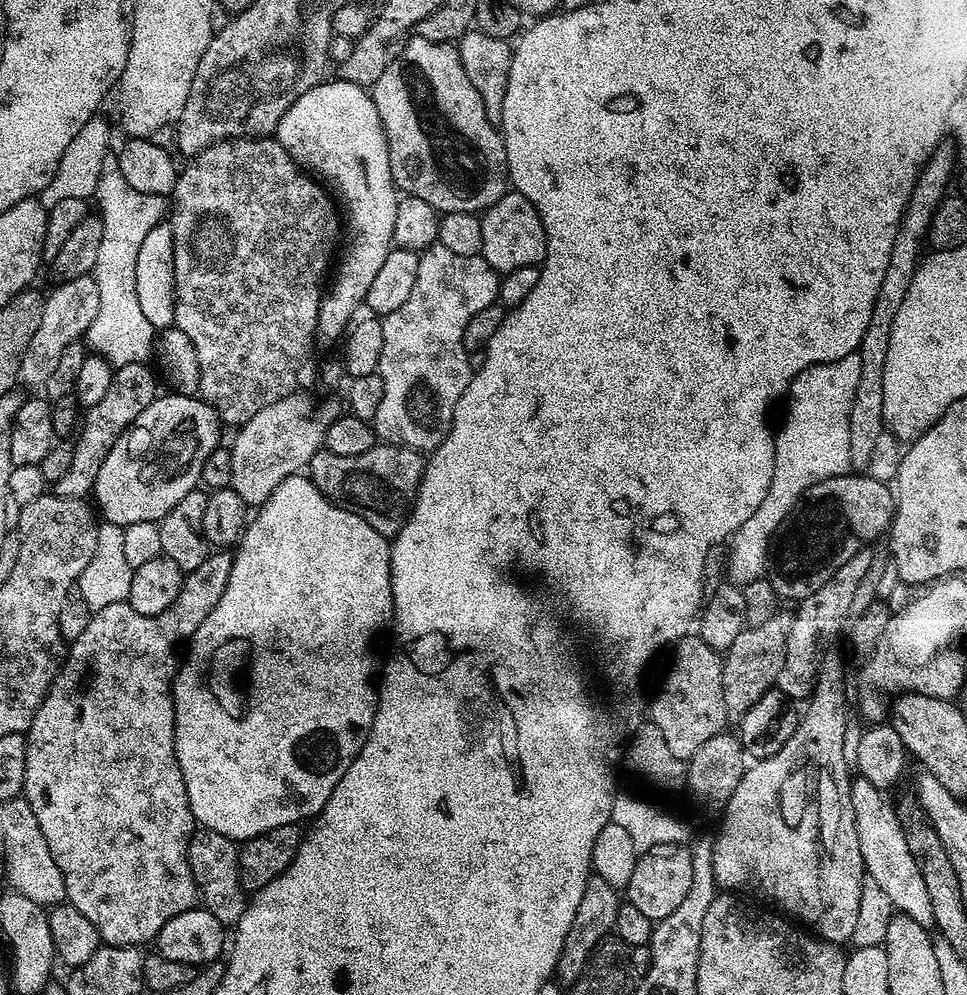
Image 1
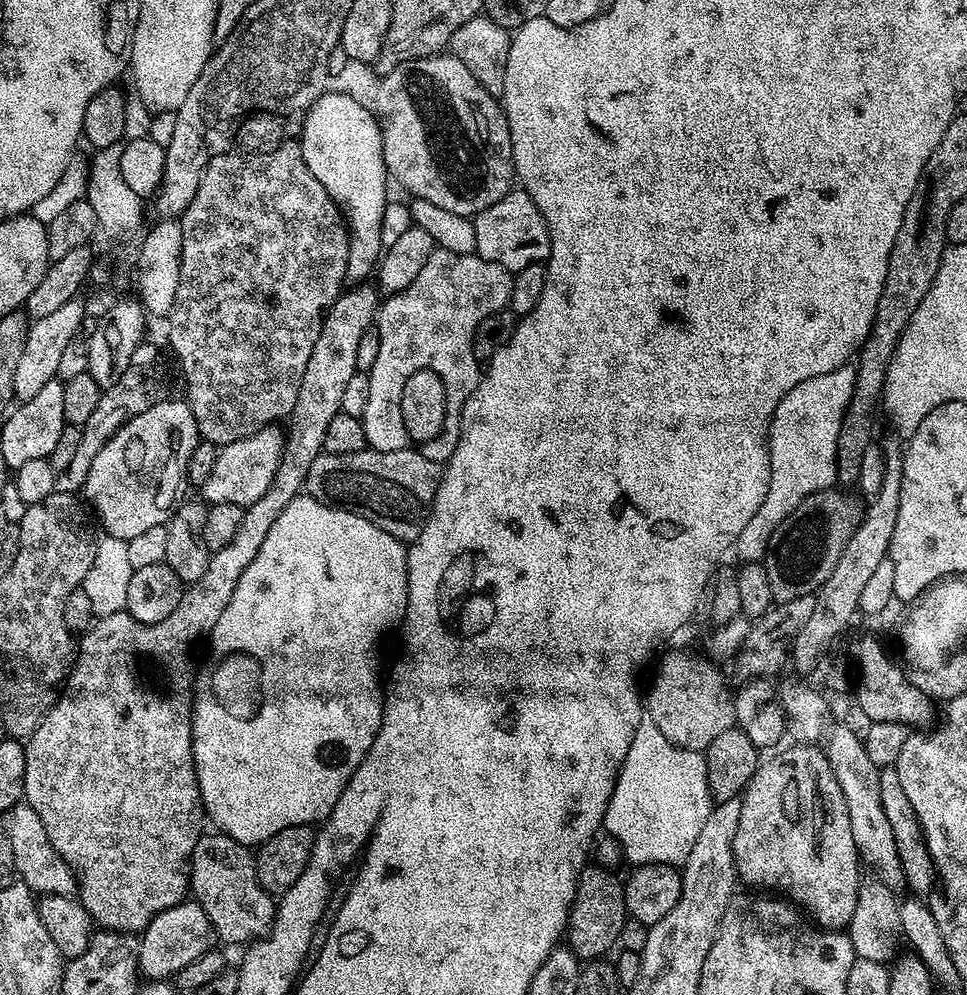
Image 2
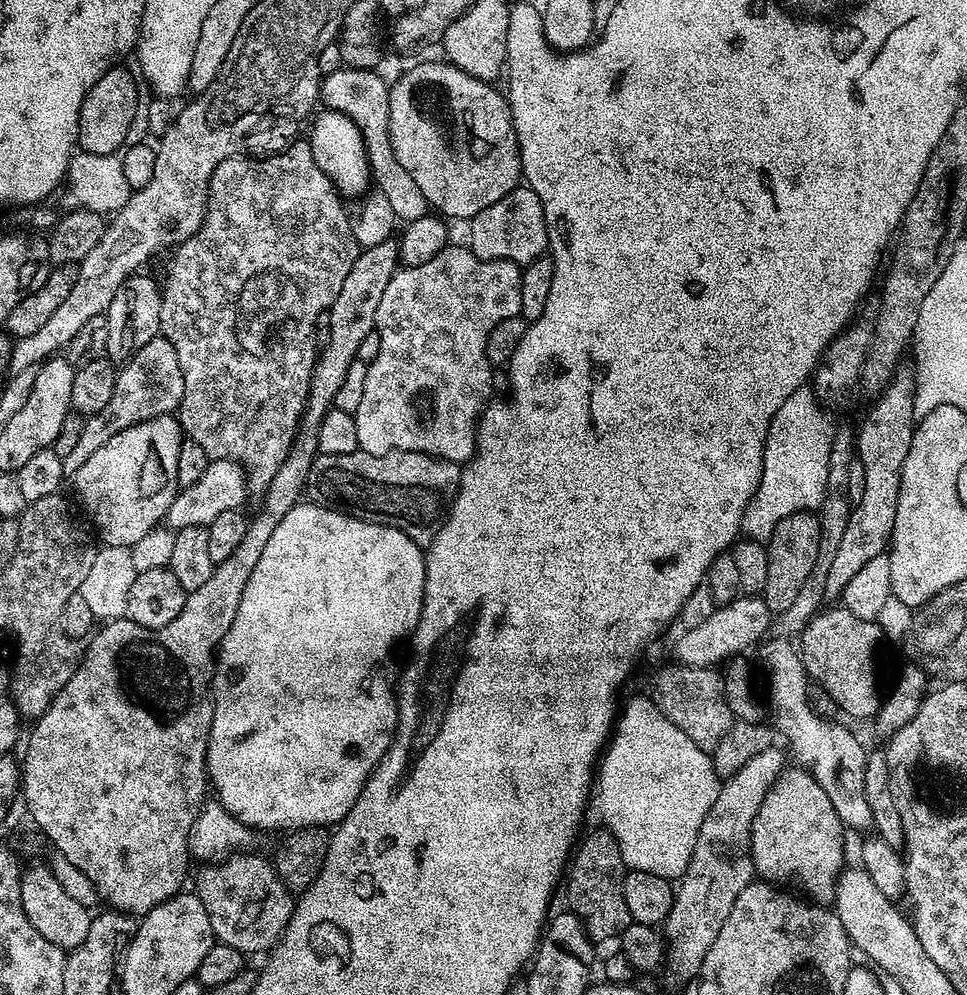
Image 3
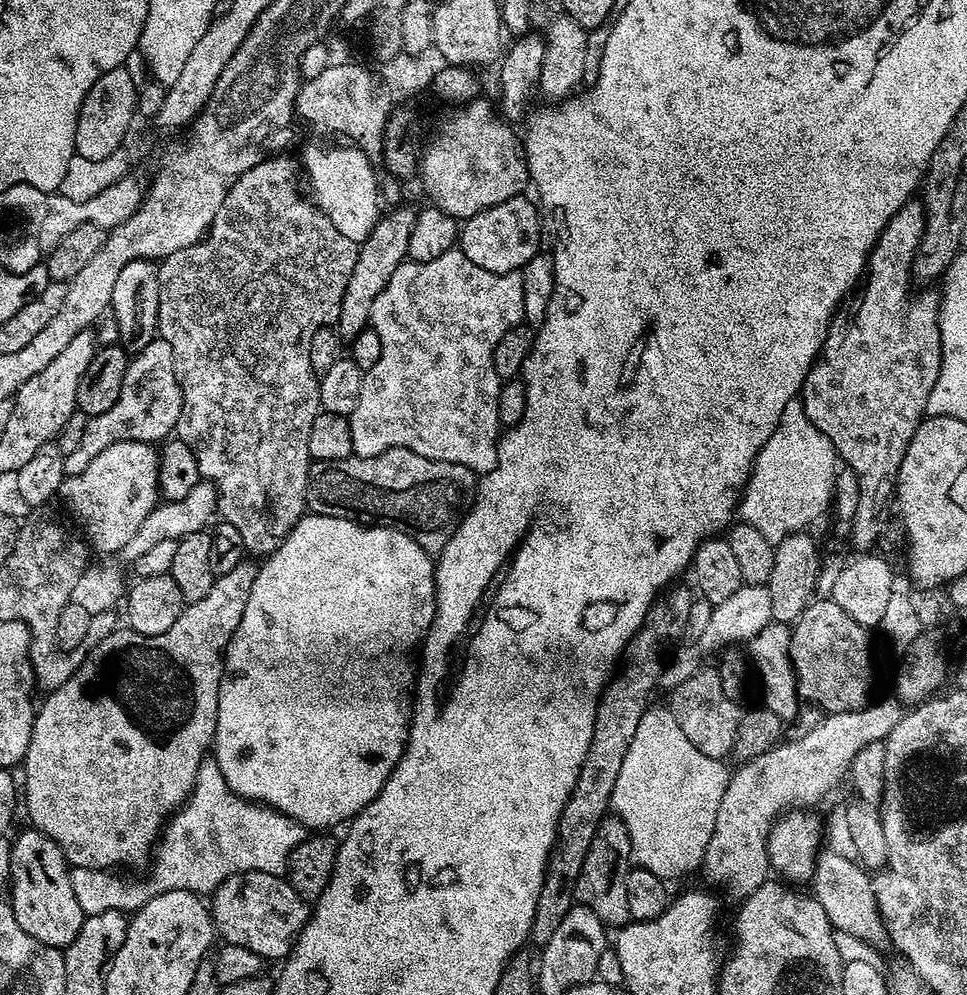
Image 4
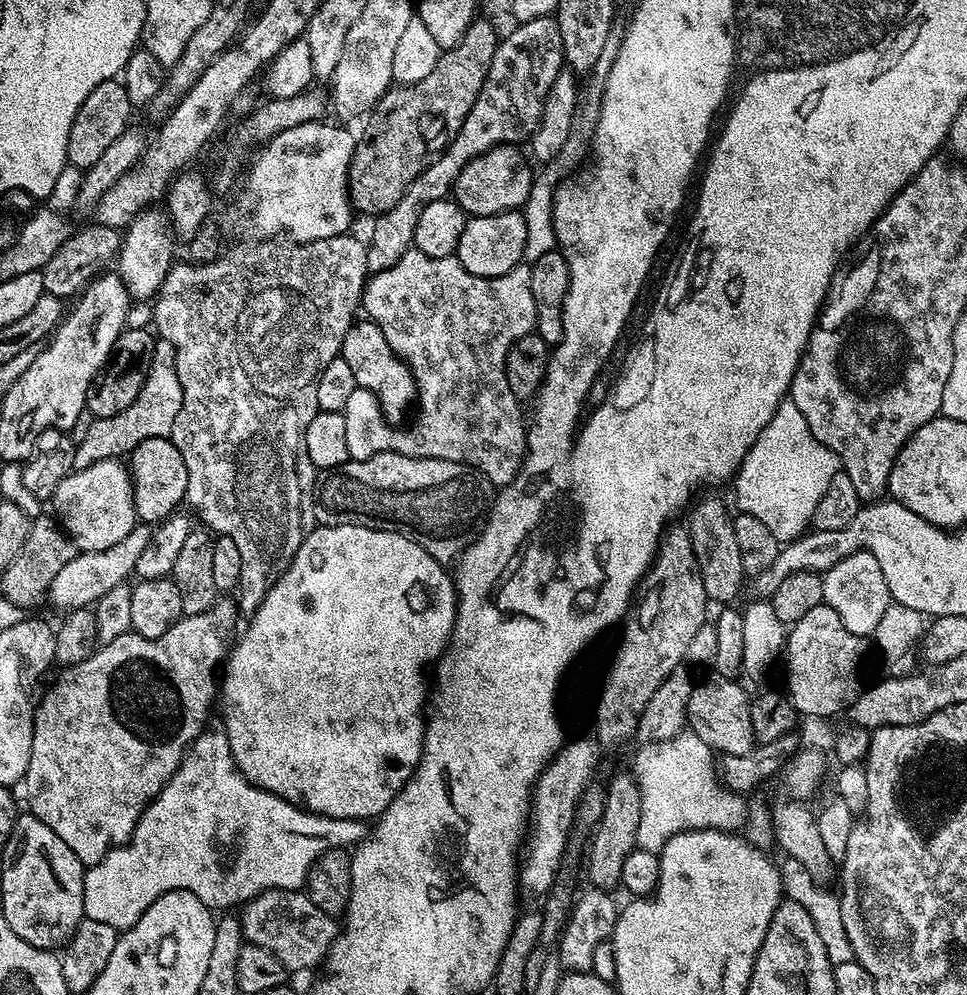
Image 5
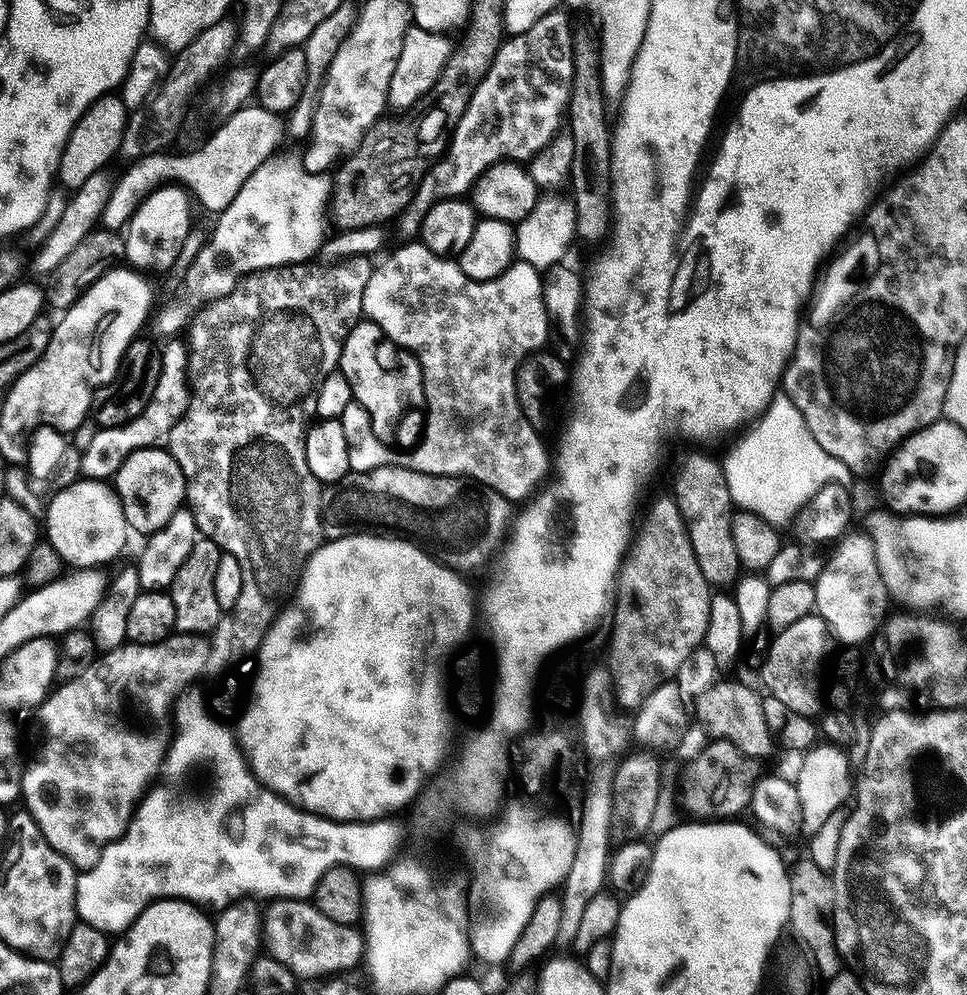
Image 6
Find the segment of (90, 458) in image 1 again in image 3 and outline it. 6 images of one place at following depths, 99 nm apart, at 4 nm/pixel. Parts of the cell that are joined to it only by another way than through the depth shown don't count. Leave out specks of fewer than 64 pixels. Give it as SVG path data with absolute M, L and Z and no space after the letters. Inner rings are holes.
M163 334L150 338L150 342L146 342L146 346L135 352L128 359L128 363L117 371L114 394L110 397L110 402L101 412L85 419L78 443L72 447L70 454L62 457L65 477L75 477L76 472L86 466L86 461L97 450L102 450L102 446L106 446L106 442L110 442L114 434L126 430L131 424L141 424L175 413L183 397L182 366L178 366L178 354L174 354L174 346L170 346Z

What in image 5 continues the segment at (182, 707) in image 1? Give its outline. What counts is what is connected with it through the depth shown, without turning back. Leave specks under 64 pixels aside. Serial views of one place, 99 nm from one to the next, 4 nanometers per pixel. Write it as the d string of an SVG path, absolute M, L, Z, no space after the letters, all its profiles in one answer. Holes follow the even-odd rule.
M345 524L342 526L316 526L309 531L308 537L302 542L298 554L292 560L292 565L280 575L278 582L269 590L263 602L256 607L255 612L251 613L249 620L252 621L249 622L248 629L244 633L242 633L243 631L239 633L239 636L241 635L240 641L238 641L238 636L235 643L231 645L230 651L226 656L226 663L222 668L222 683L218 688L219 703L224 703L224 724L222 724L222 730L228 735L230 750L234 754L234 762L238 766L238 770L251 784L255 784L258 788L264 788L266 791L272 792L275 796L280 796L284 800L289 800L291 804L304 809L305 812L315 812L317 816L329 816L335 820L368 822L368 819L371 821L373 818L378 818L388 809L392 799L408 785L408 780L414 774L414 770L420 761L420 756L424 753L426 697L430 692L429 681L428 684L424 681L424 671L427 668L429 671L430 666L435 665L436 661L443 656L444 649L448 646L448 639L452 636L452 627L456 621L456 585L453 577L449 573L447 576L444 572L447 572L445 565L435 560L422 546L418 546L413 540L397 532L383 532L382 530L374 530L366 526L346 526Z

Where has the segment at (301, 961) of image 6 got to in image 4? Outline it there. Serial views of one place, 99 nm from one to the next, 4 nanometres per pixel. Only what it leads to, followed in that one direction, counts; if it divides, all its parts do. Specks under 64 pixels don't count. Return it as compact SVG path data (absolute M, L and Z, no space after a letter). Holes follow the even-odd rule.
M265 871L240 872L226 879L216 888L210 898L210 911L217 933L227 944L243 946L254 951L261 959L285 959L297 934L304 928L310 915L307 901L303 900L284 876L266 874Z

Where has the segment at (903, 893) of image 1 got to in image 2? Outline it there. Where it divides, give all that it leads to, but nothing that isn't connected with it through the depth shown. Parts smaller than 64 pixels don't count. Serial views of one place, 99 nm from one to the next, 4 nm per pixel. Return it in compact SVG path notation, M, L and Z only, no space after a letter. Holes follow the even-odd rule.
M846 726L831 728L826 736L824 753L846 802L850 832L854 837L858 857L867 867L869 865L873 869L871 871L885 884L889 886L900 884L903 877L896 842L880 800L879 765L870 761L859 733Z

